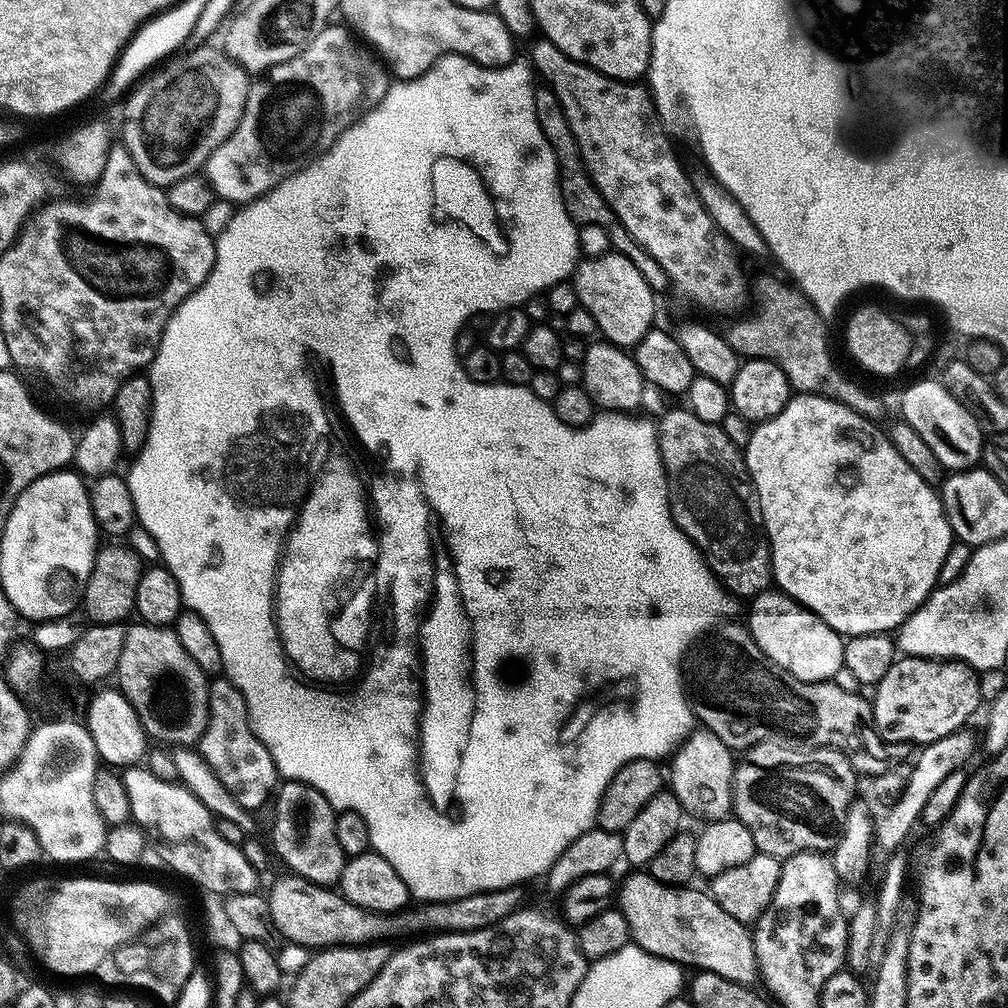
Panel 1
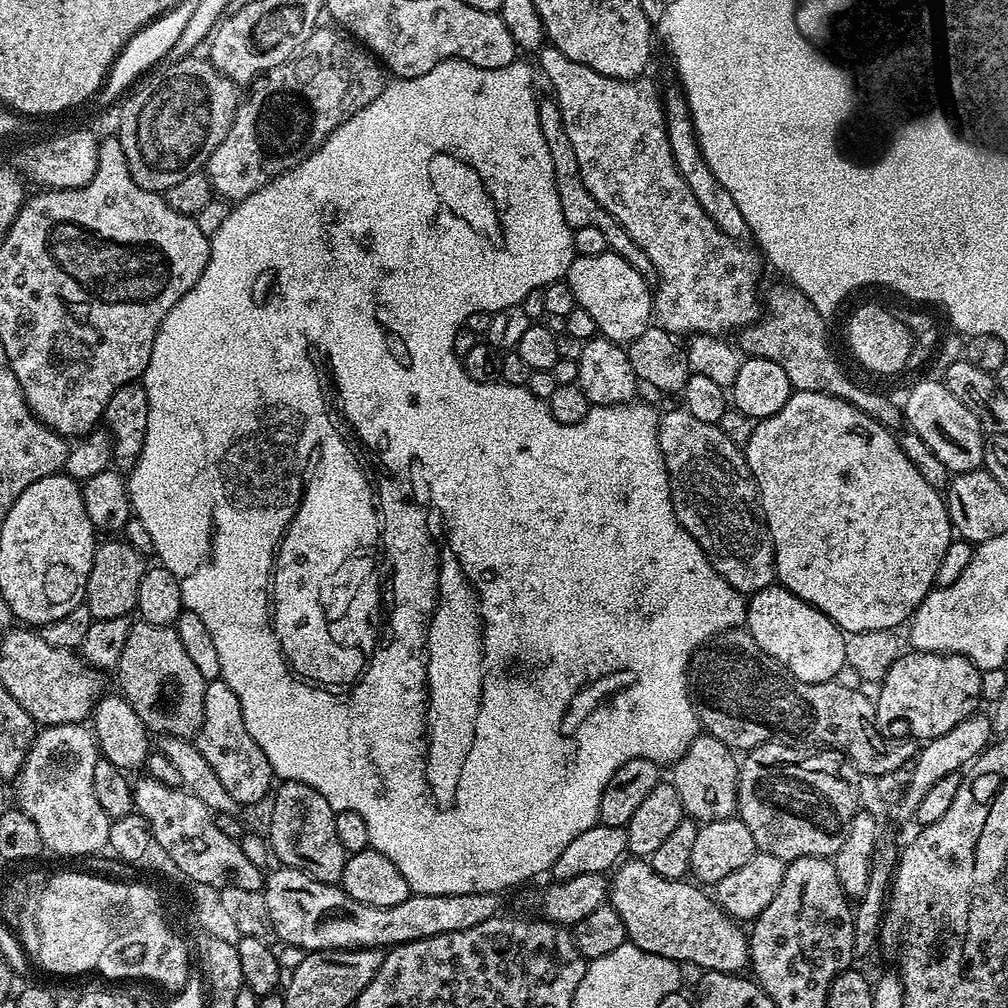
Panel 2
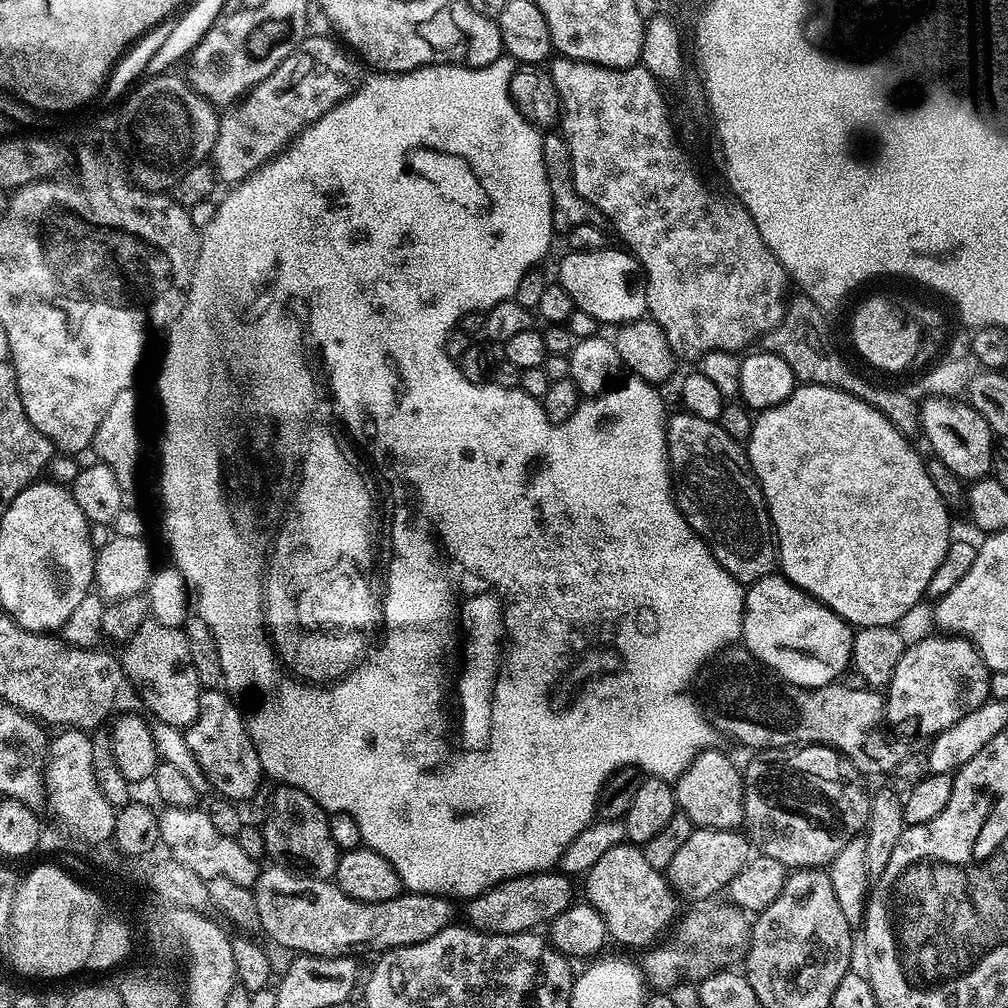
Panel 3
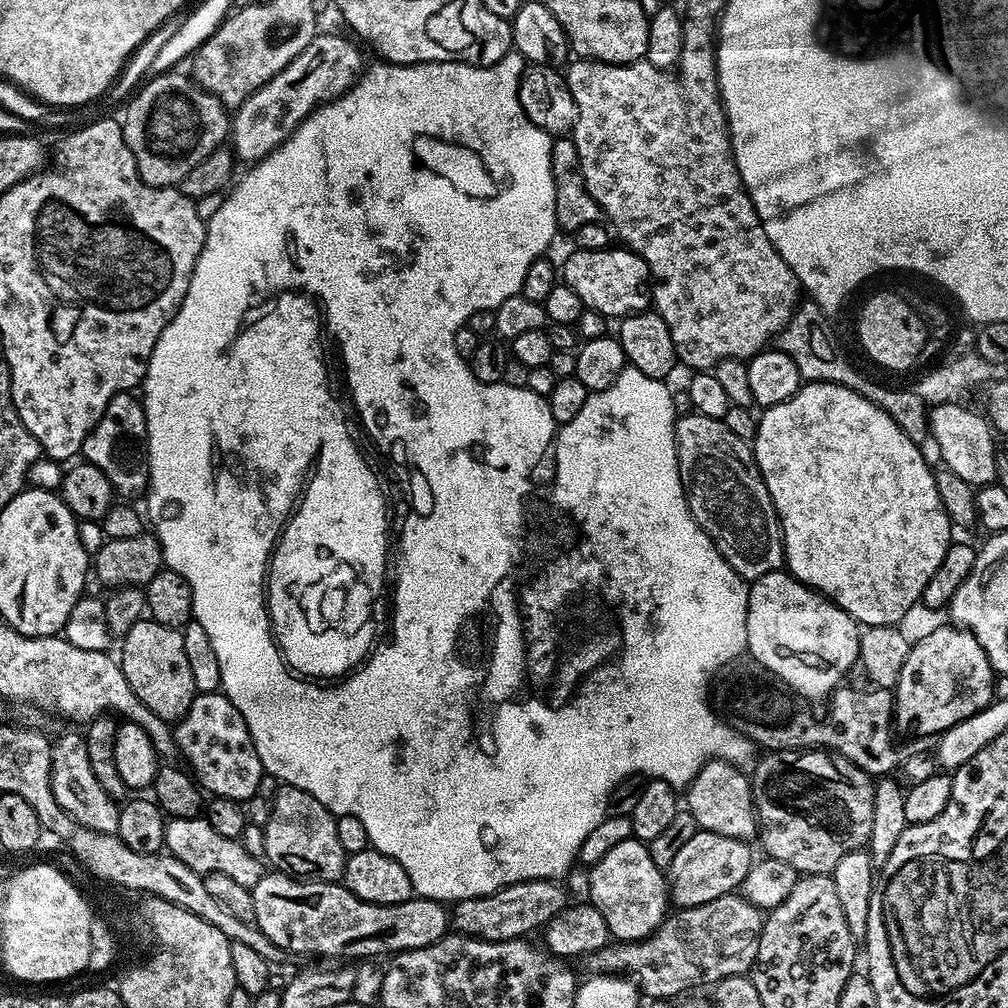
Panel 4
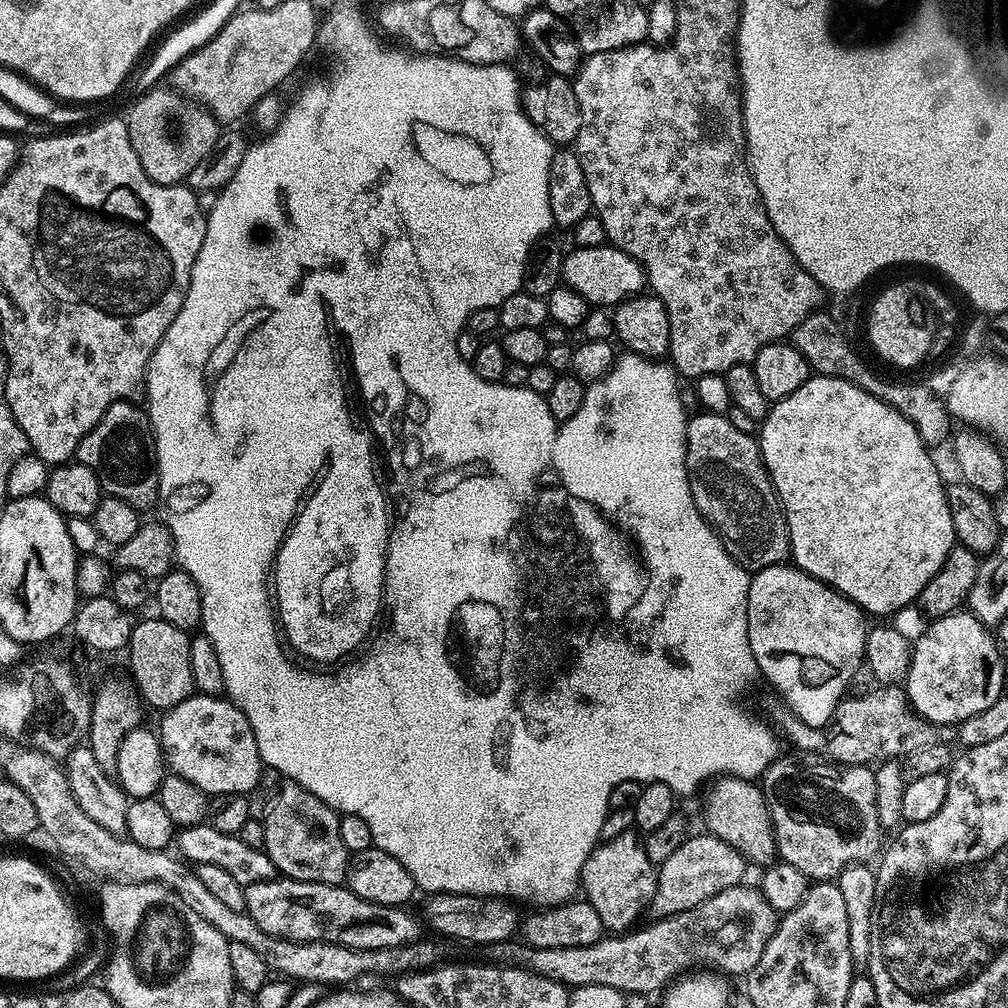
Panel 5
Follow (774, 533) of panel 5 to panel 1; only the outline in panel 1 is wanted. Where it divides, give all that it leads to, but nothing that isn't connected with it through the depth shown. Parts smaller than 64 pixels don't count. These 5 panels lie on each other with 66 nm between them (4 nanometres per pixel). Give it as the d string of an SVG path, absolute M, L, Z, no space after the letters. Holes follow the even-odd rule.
M684 406L674 409L673 412L666 413L661 420L658 420L658 435L660 437L660 457L664 463L664 472L668 476L668 505L672 511L672 517L676 525L690 537L693 544L696 545L696 549L704 556L704 561L712 567L712 571L720 577L720 583L732 593L733 597L741 598L740 596L745 596L745 598L751 598L760 592L769 591L770 585L773 583L772 550L768 546L768 535L764 532L764 523L760 517L756 494L752 482L748 478L748 466L744 462L741 449L736 448L734 442L730 442L730 438L726 438L721 425L702 422L702 418L698 418Z

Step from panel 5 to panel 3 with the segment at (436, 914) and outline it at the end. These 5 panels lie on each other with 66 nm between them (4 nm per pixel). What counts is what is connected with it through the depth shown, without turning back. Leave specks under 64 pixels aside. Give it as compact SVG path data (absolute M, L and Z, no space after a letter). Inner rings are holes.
M536 870L531 876L515 876L513 880L505 880L486 892L473 895L471 927L481 932L514 934L539 929L539 924L551 925L554 918L574 903L572 884L568 880L571 879L559 870Z

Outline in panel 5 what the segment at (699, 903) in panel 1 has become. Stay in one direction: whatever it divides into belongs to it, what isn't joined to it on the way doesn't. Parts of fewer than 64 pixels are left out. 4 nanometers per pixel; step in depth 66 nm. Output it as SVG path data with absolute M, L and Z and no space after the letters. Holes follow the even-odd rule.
M635 831L623 832L618 838L597 843L589 851L580 866L579 887L584 888L583 899L598 910L598 918L602 918L605 929L612 934L623 934L637 923L635 920L643 912L649 911L657 871L657 865L646 858L643 839Z

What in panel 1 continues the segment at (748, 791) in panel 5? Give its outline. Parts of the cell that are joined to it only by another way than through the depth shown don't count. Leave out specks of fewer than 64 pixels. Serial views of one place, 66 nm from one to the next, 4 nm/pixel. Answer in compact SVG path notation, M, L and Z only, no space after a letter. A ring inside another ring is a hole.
M700 726L689 732L688 736L678 745L674 755L671 757L672 780L670 776L670 791L676 795L678 802L684 807L689 817L697 816L700 822L711 822L714 820L729 819L732 807L732 776L735 774L736 764L734 763L733 749L718 738L718 734L708 731Z

